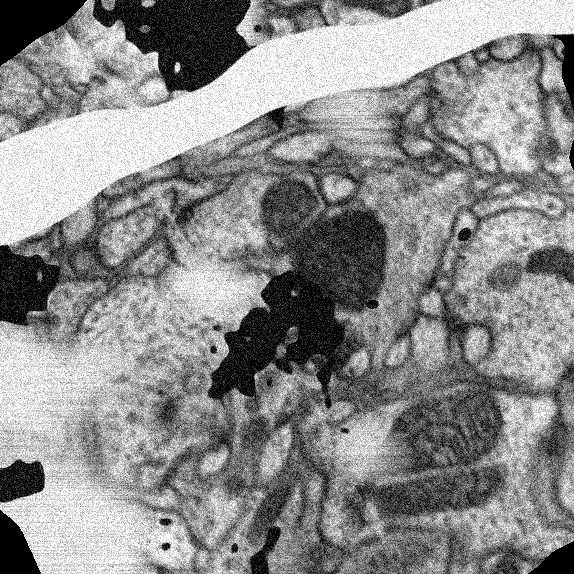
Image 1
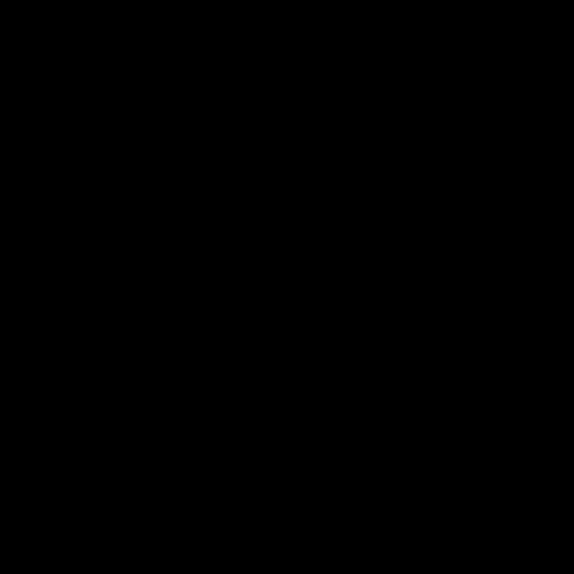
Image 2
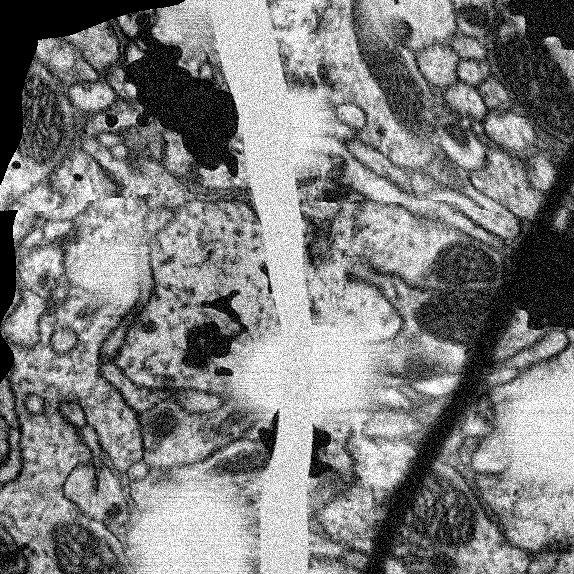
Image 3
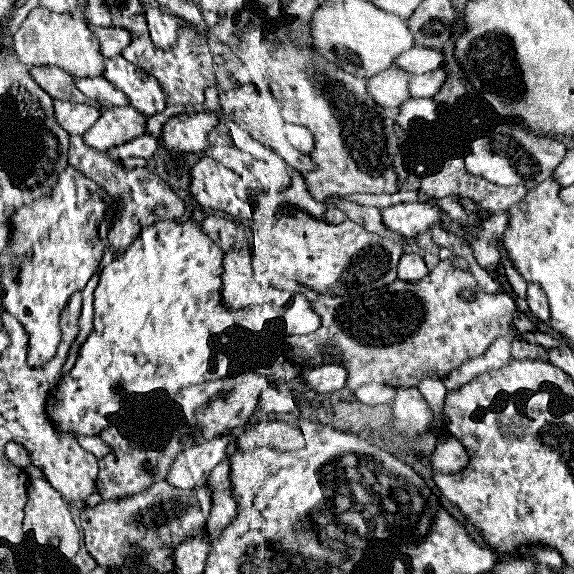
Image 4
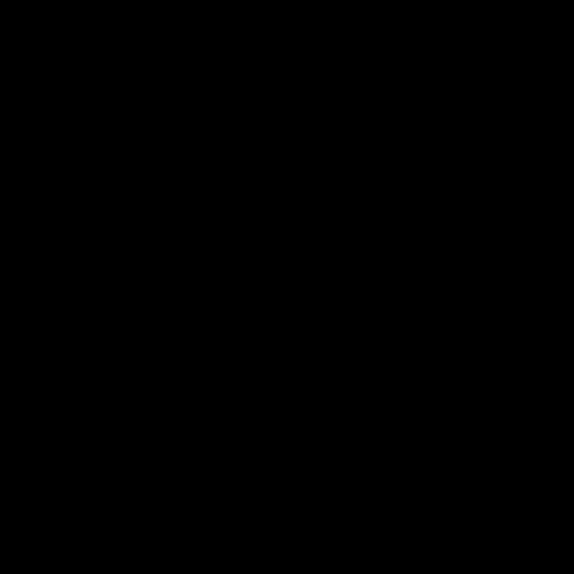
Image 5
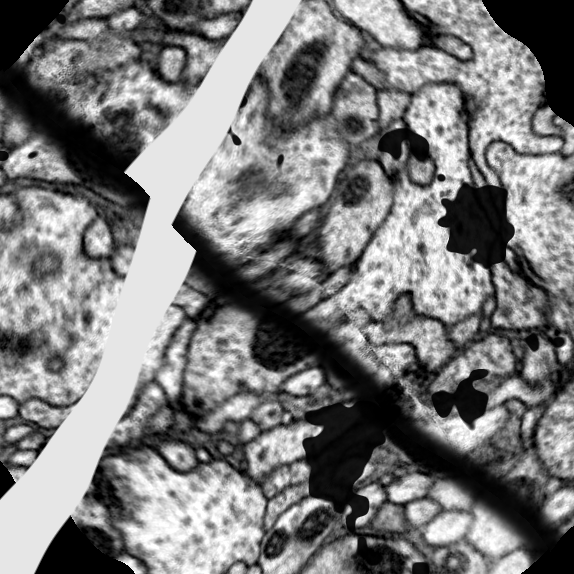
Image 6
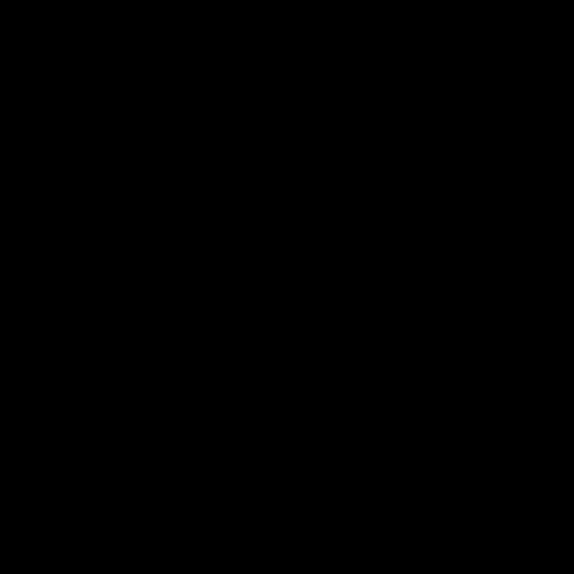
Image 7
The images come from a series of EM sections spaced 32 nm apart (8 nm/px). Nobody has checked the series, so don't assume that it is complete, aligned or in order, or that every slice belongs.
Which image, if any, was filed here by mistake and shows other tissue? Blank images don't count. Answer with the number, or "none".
none

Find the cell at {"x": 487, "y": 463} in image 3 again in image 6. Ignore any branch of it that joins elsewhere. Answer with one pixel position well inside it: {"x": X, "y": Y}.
{"x": 97, "y": 240}

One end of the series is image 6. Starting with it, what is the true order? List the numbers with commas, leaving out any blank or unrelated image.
6, 4, 1, 3

